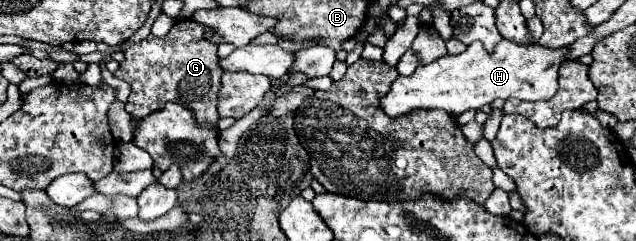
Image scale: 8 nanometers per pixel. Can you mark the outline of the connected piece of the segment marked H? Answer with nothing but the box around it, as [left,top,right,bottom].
[380,39,568,117]

